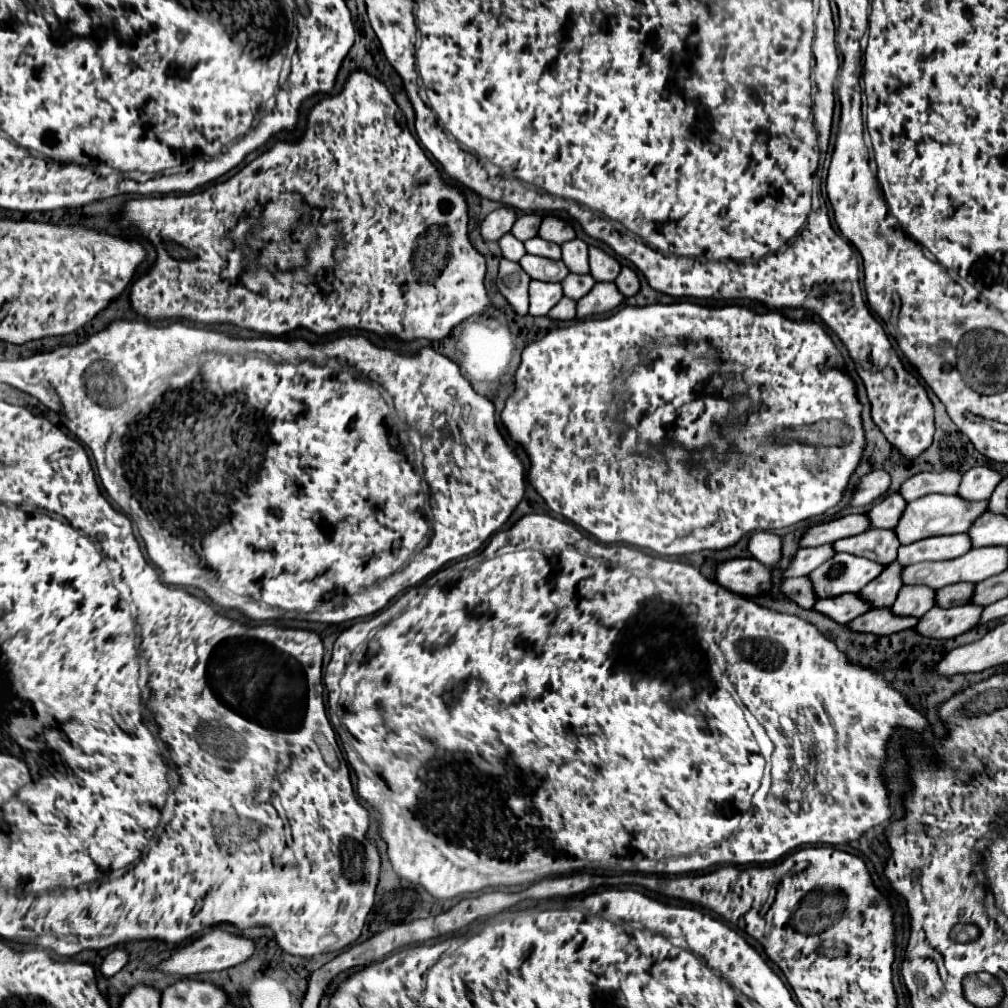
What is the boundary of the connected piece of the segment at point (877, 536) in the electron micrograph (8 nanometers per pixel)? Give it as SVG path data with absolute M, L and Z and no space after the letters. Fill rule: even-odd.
M873 528L873 530L867 530L865 534L843 538L839 542L835 542L833 546L837 552L871 558L871 560L883 562L883 566L885 566L897 558L897 550L901 544L899 544L895 530Z

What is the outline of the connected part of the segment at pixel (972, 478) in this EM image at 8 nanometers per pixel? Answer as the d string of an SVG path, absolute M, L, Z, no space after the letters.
M975 466L963 474L957 494L967 500L987 500L1001 480L1003 476L997 470L989 466Z

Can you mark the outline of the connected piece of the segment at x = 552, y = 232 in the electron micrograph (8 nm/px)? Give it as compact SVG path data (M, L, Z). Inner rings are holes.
M545 216L543 222L541 222L541 228L539 228L539 236L543 240L549 240L549 242L555 242L555 244L563 244L571 238L575 238L575 228L571 226L571 222L559 218L559 216Z

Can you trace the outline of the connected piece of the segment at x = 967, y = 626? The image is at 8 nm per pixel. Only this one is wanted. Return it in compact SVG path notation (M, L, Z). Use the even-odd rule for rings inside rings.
M973 602L955 608L933 606L925 616L921 616L915 630L929 638L953 638L975 628L981 620L981 612L983 606Z

